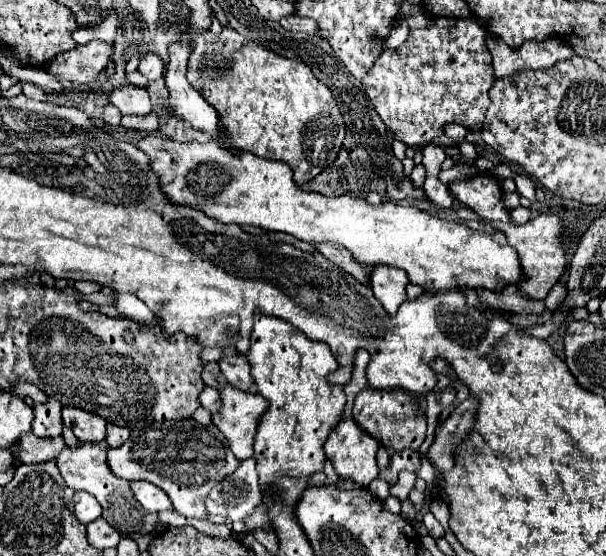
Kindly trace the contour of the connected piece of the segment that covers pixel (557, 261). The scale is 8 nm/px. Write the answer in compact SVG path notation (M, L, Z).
M542 213L534 219L530 219L526 225L512 225L512 223L490 222L497 230L502 231L506 235L510 245L518 251L522 269L526 273L526 281L522 281L522 285L518 285L518 289L522 293L526 293L530 299L544 299L550 289L564 277L566 269L568 269L568 261L566 261L566 225L564 219L558 215L548 215Z

